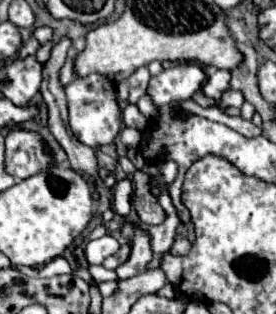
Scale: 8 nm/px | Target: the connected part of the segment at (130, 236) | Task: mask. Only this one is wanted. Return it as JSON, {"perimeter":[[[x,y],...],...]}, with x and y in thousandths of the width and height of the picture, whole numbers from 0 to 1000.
{"perimeter":[[[467,697],[446,704],[438,748],[467,768],[475,812],[446,844],[424,850],[424,876],[431,876],[431,889],[460,889],[460,882],[482,882],[482,876],[533,857],[533,838],[547,831],[547,812],[554,812],[554,799],[547,799],[547,748],[504,710],[482,710]]]}

